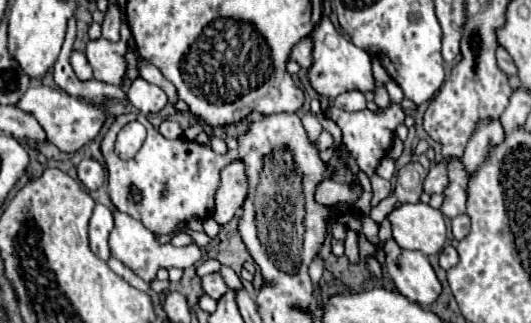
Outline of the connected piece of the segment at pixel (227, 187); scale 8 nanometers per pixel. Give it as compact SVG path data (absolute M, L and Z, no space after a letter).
M235 160L221 172L221 184L215 196L215 210L213 210L215 222L227 224L235 216L235 212L243 206L245 198L247 198L245 164L241 160Z

